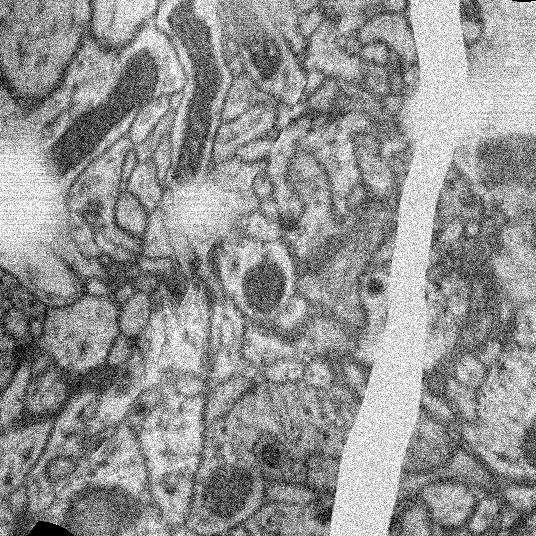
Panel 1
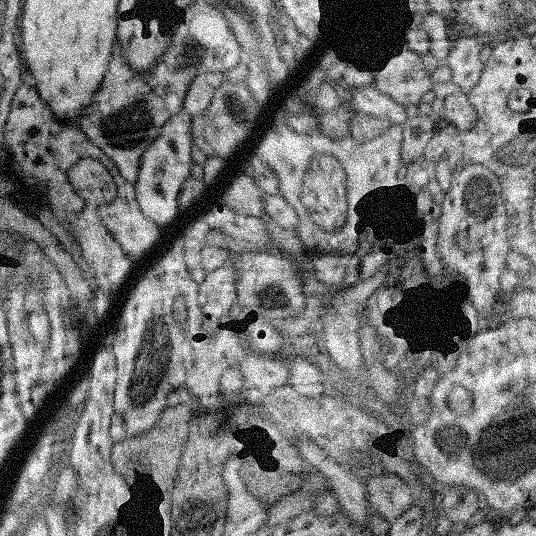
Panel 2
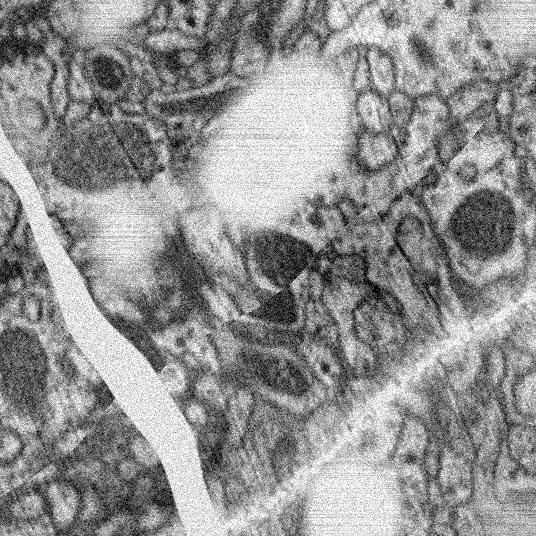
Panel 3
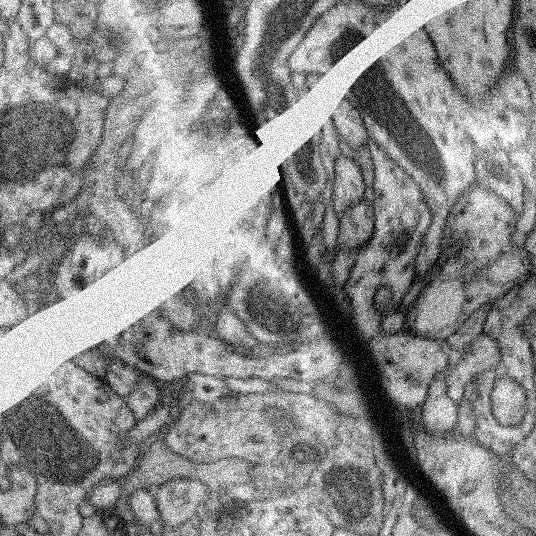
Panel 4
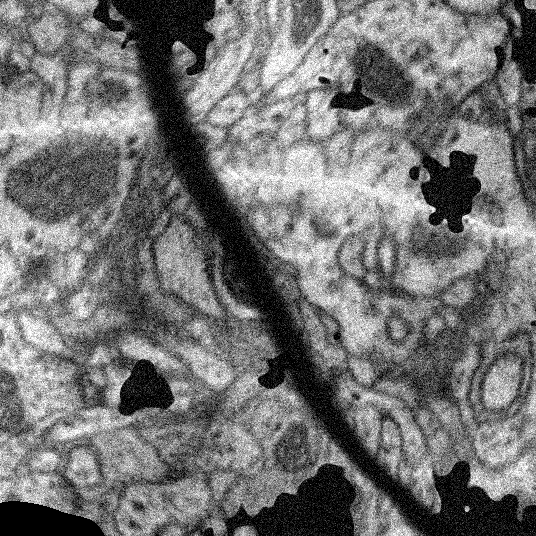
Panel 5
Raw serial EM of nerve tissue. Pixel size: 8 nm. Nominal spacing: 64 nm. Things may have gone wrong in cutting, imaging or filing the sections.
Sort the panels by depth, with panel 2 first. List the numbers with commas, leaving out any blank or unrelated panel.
2, 1, 4, 5, 3

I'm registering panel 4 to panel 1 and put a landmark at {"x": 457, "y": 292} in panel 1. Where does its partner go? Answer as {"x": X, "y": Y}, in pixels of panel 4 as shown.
{"x": 77, "y": 275}

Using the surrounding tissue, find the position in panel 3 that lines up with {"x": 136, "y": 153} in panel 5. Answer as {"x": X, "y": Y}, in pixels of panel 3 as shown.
{"x": 161, "y": 141}

